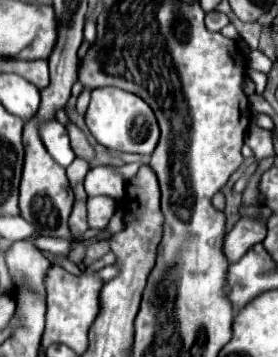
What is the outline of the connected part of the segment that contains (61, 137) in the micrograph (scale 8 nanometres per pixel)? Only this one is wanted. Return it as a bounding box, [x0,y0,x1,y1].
[40,121,76,167]

